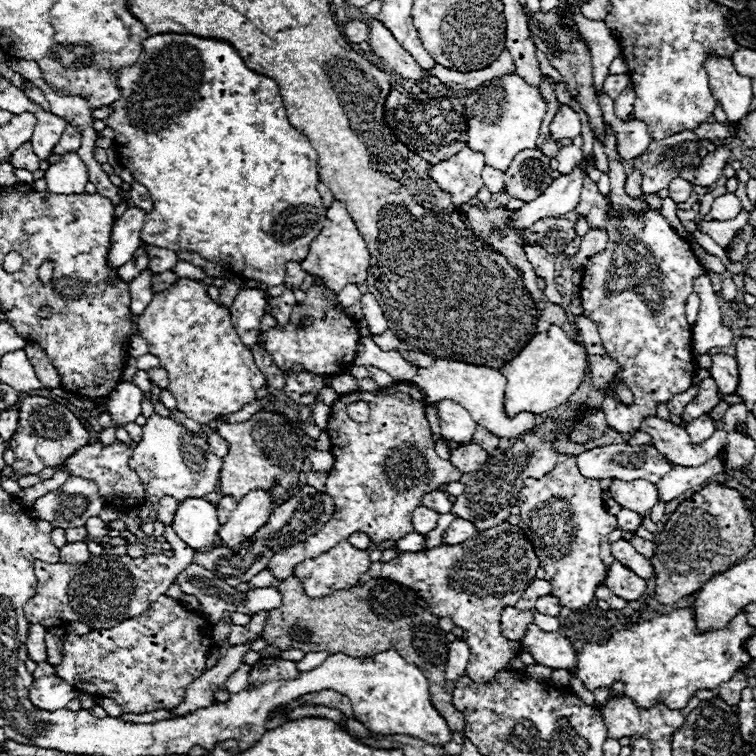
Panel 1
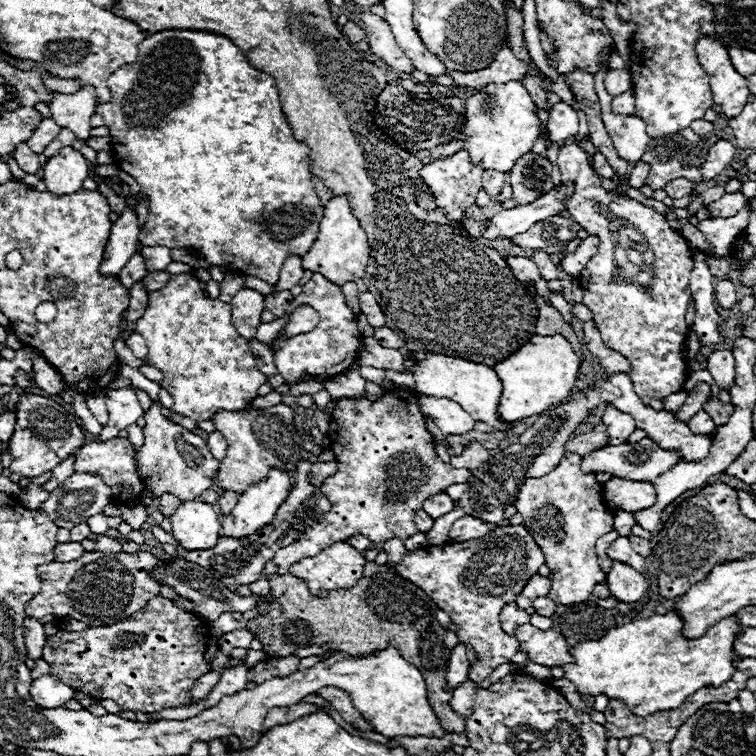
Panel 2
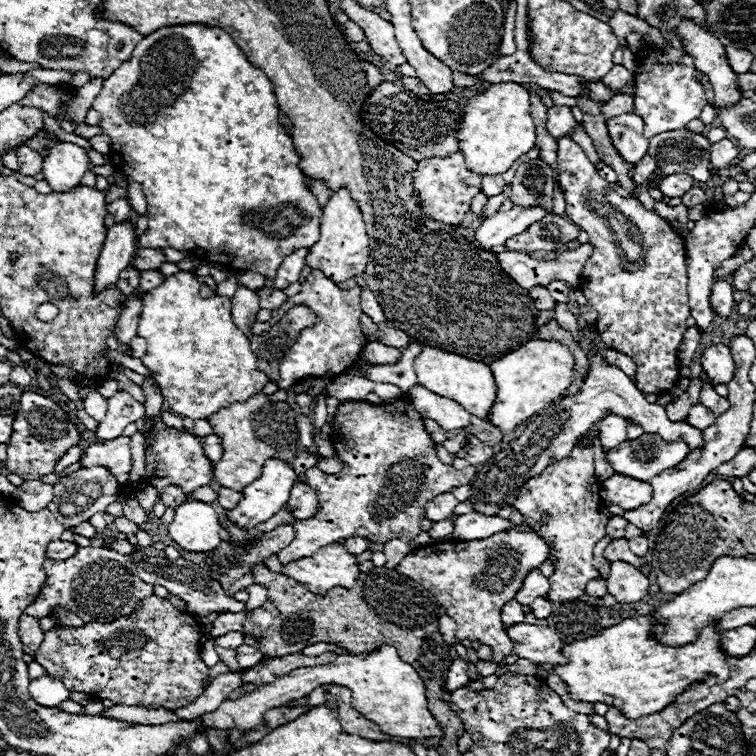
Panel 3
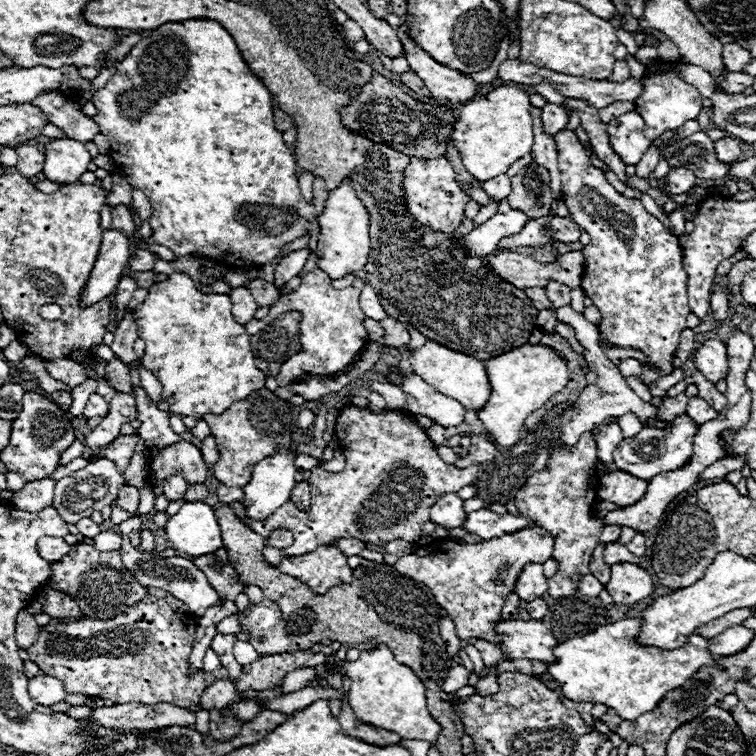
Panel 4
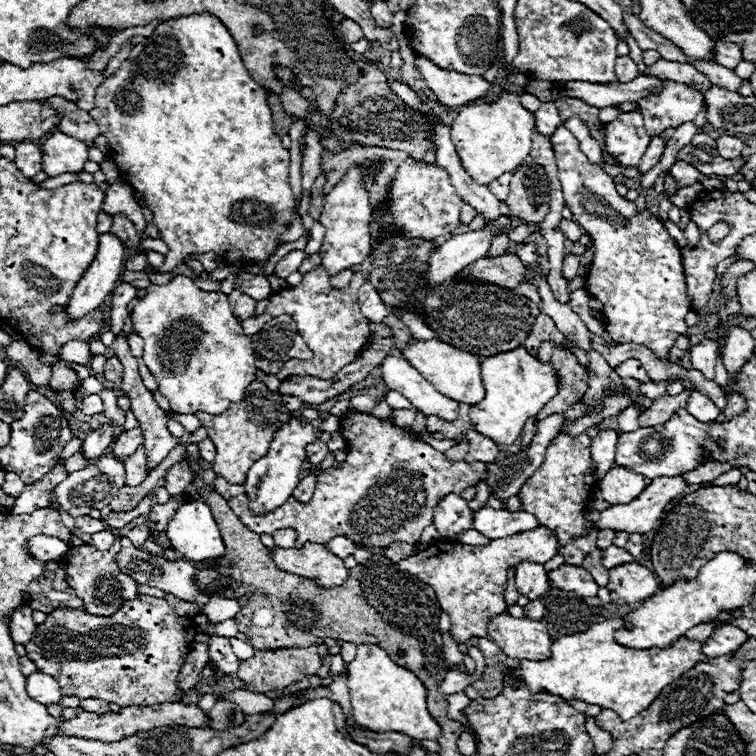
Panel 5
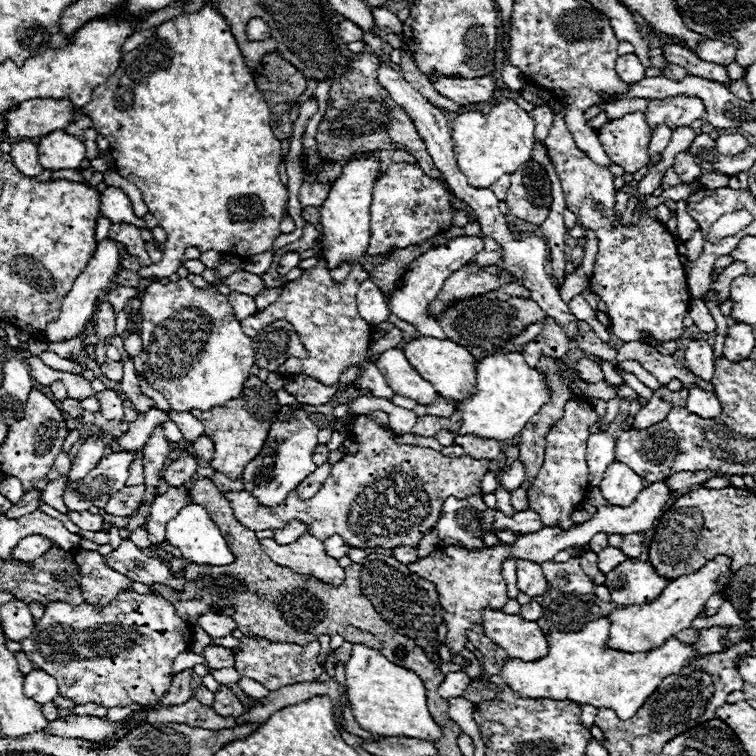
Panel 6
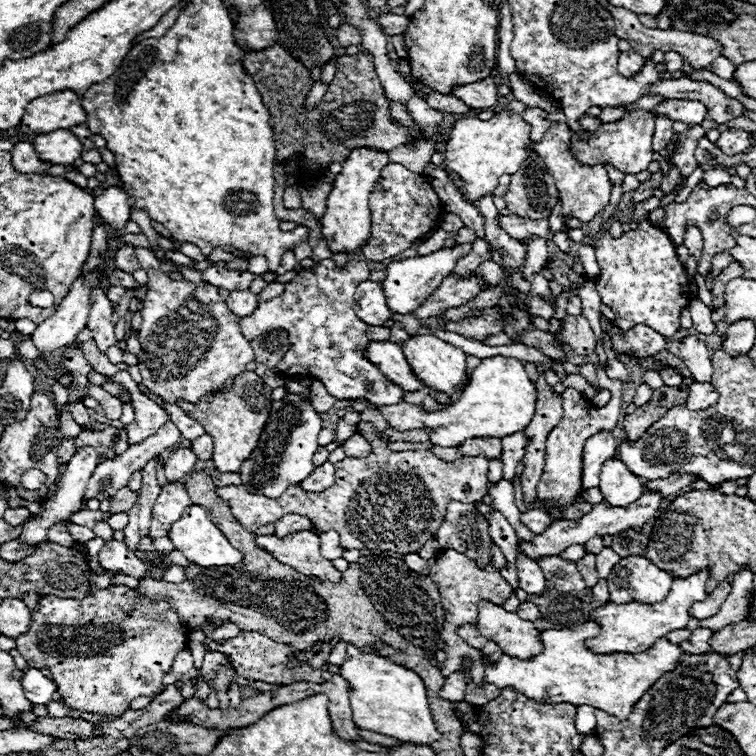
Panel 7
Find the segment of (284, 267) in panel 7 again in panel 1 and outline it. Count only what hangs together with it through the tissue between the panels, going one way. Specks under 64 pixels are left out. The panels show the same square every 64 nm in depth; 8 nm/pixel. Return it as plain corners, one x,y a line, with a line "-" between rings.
288,262
288,274
286,274
286,286
288,288
300,288
306,278
306,272
300,268
298,262

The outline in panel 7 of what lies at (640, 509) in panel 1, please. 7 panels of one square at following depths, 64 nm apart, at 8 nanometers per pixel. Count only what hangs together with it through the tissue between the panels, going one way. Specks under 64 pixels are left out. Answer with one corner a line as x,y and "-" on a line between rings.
612,458
604,464
600,474
600,492
612,506
630,506
644,492
642,480
624,466
624,462

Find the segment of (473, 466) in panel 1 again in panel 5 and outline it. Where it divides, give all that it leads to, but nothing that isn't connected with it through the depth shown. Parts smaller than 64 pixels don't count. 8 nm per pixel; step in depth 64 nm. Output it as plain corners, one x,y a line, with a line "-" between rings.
468,430
466,438
470,440
470,446
466,454
466,462
494,462
498,456
498,444
490,438

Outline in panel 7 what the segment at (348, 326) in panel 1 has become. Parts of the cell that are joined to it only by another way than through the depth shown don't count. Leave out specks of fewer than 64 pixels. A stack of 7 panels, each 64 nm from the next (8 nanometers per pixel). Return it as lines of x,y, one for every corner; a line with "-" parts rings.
322,260
312,270
300,272
294,280
286,282
284,294
258,304
254,314
240,318
240,330
246,338
256,338
266,330
284,328
290,334
292,348
276,367
286,376
308,375
320,380
326,390
336,398
358,398
374,404
398,404
404,392
388,382
384,374
366,358
368,336
364,324
354,314
354,292
364,278
370,276
366,262
348,260
344,270
336,270
334,260

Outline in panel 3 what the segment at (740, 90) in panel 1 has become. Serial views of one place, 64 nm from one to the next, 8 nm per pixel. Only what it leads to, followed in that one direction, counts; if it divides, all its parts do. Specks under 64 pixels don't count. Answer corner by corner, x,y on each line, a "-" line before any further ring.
684,20
678,28
686,50
694,56
696,68
702,70
714,90
716,106
732,108
740,102
742,92
738,90
738,80
728,64
726,48
708,30
696,26
692,20

